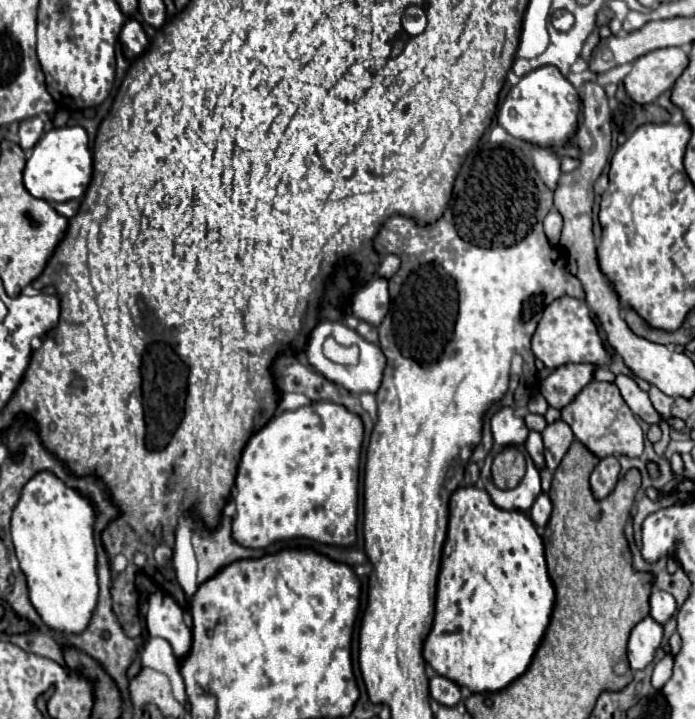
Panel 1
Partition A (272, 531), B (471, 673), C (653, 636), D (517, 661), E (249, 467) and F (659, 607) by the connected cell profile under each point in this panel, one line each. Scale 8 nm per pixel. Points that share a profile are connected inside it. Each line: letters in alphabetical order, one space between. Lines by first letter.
A E
B D
C
F

